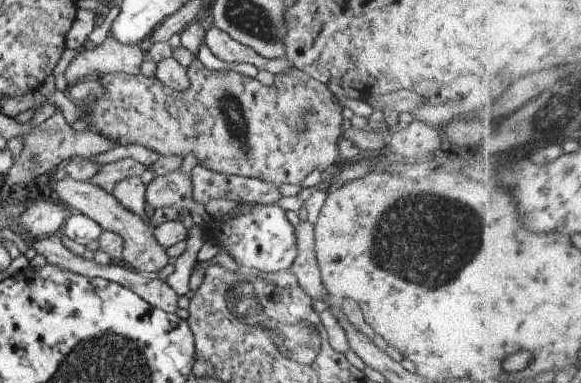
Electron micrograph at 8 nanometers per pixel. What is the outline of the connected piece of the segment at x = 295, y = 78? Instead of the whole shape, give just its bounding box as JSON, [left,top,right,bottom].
[83,56,342,185]

